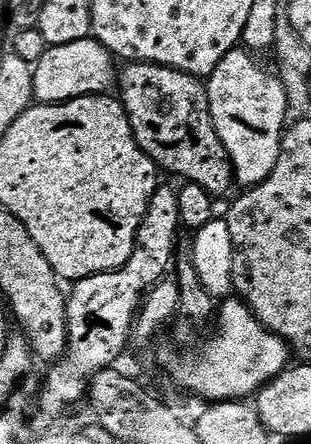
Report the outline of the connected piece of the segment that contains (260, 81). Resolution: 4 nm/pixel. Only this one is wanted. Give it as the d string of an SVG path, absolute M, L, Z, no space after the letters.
M246 49L230 51L221 61L221 65L217 65L217 69L213 69L213 73L205 83L217 137L221 137L231 158L236 180L240 184L243 183L244 188L255 187L257 184L263 183L265 177L269 177L269 173L273 173L279 160L279 154L283 152L283 133L285 124L288 122L287 98L289 98L289 92L284 87L282 78L275 73L270 75L255 59L258 58Z

